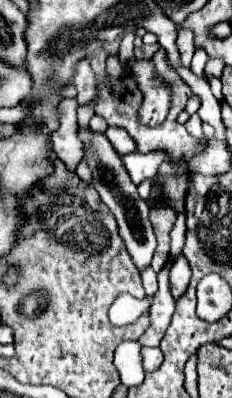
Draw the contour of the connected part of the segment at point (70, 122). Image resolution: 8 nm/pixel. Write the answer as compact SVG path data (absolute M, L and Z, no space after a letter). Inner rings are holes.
M63 99L57 105L59 127L51 133L53 151L61 161L65 161L69 171L75 171L75 165L83 157L83 143L77 139L77 103L75 99Z

